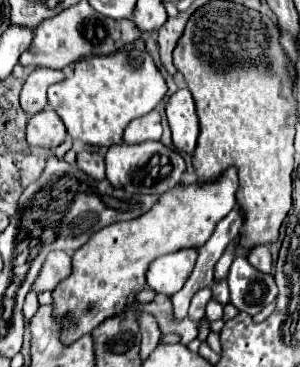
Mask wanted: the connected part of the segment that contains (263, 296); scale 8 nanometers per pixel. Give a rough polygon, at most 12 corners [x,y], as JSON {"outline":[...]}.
{"outline":[[238,254],[228,272],[230,302],[250,316],[276,300],[272,274]]}

